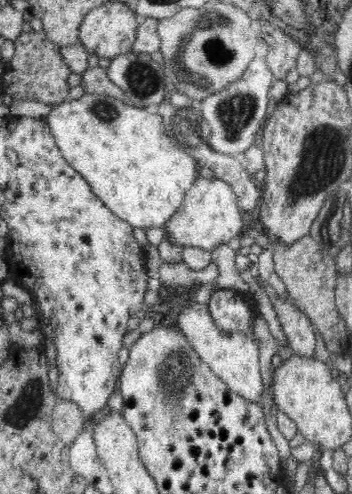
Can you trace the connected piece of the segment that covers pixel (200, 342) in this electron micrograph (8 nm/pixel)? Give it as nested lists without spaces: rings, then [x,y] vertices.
[[[192,302],[191,305],[187,305],[176,318],[181,334],[187,338],[195,352],[233,392],[241,395],[245,400],[260,404],[259,400],[263,396],[265,386],[261,377],[257,341],[241,332],[221,330],[216,322],[213,322],[209,311],[207,303],[197,306]]]

